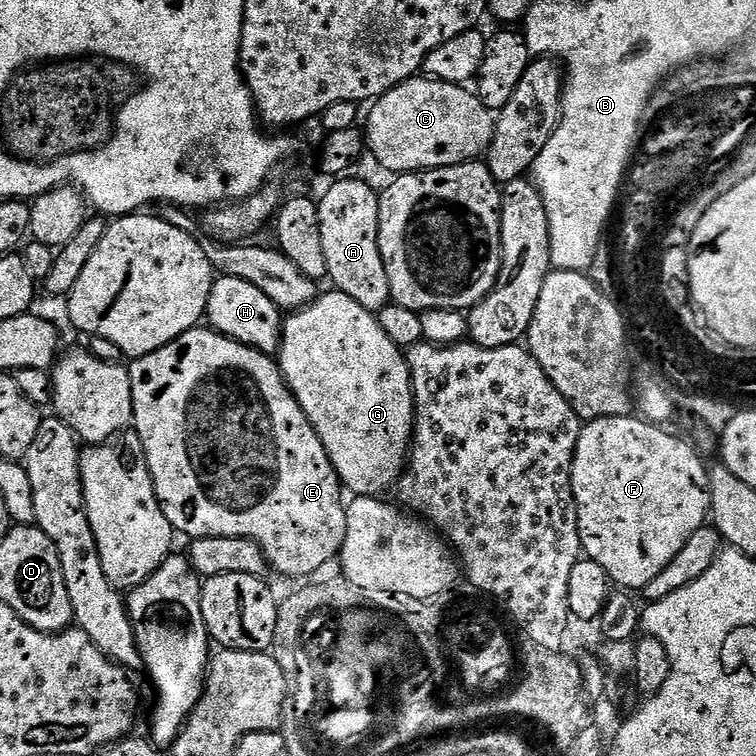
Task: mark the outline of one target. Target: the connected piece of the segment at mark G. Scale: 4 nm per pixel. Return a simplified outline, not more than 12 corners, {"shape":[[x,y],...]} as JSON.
{"shape":[[328,290],[278,363],[341,485],[389,491],[416,407],[405,353]]}

